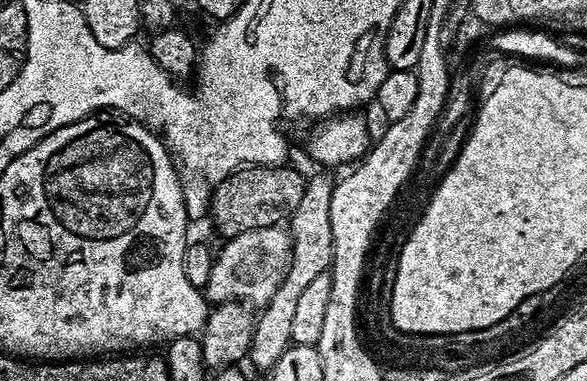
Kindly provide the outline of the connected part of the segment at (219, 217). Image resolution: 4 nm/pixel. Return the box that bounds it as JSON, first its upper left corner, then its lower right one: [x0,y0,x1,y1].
[210,166,306,238]

